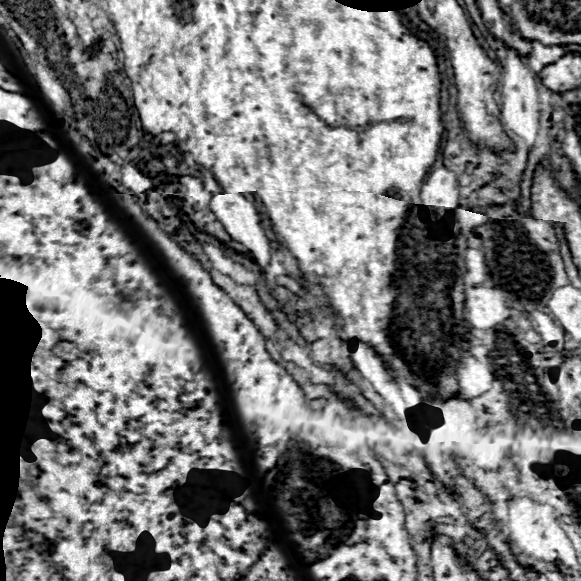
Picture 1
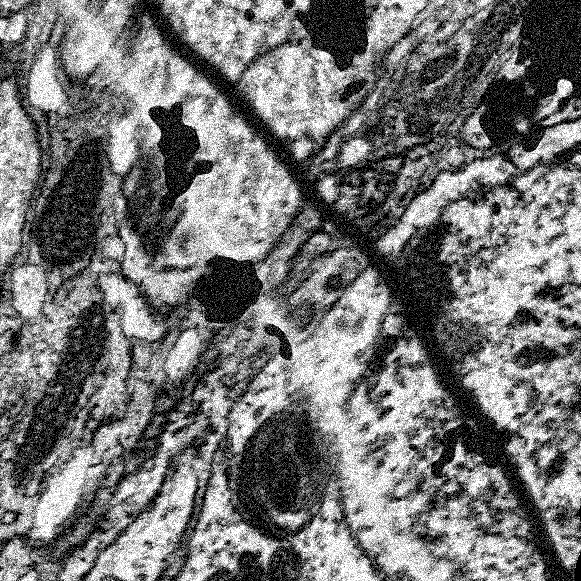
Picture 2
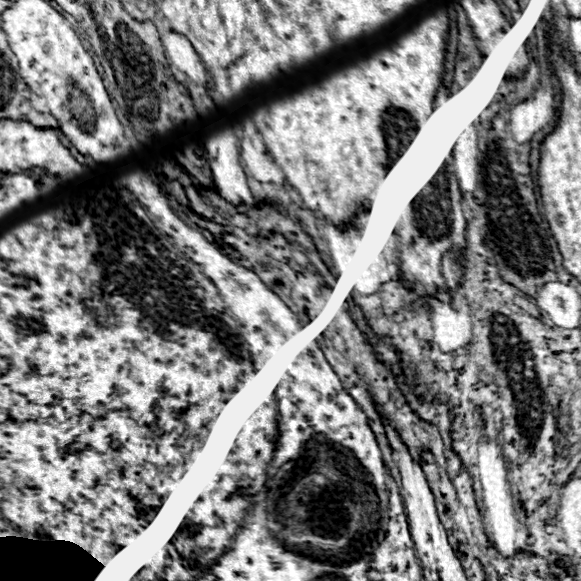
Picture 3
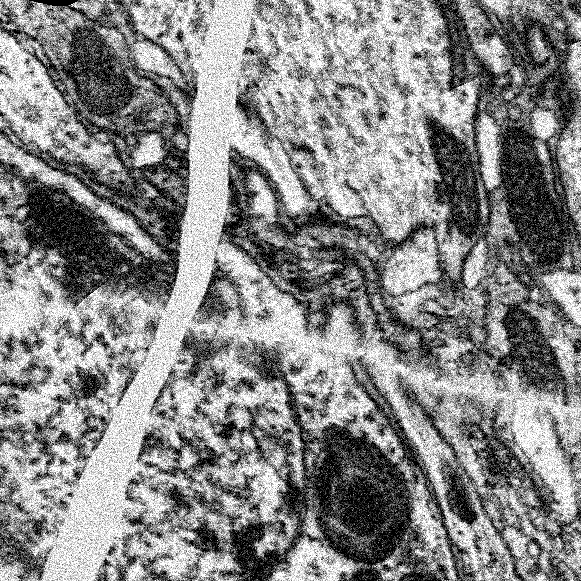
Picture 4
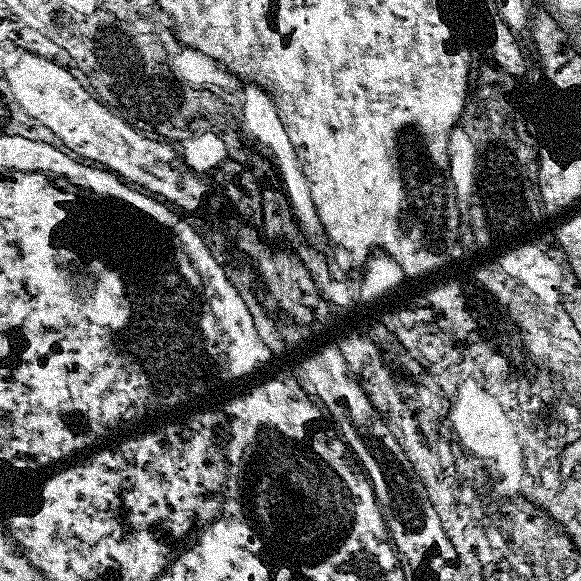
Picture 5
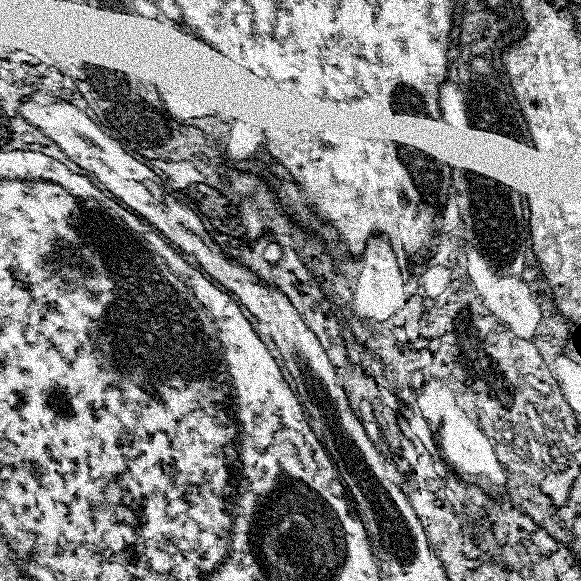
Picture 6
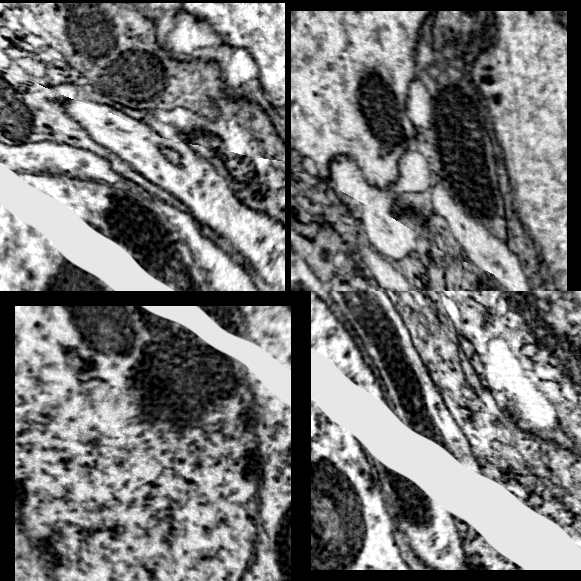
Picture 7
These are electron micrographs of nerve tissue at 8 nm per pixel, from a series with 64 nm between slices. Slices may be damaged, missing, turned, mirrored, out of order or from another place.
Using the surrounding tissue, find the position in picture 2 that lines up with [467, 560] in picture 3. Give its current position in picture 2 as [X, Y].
[100, 535]

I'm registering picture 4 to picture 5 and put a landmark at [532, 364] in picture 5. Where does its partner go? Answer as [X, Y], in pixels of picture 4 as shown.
[565, 386]

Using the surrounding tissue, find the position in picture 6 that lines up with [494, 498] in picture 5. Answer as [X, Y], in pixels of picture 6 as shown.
[487, 521]

